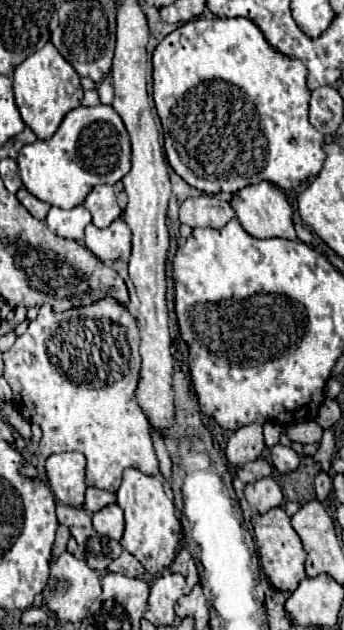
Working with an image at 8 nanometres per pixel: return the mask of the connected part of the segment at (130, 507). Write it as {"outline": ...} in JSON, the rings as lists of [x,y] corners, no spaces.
{"outline":[[[126,469],[116,497],[118,497],[116,503],[124,511],[124,519],[126,519],[124,537],[120,539],[122,547],[128,553],[132,553],[150,575],[168,569],[180,547],[180,521],[176,517],[172,499],[168,499],[164,491],[162,477],[160,475],[148,477],[138,469]]]}

